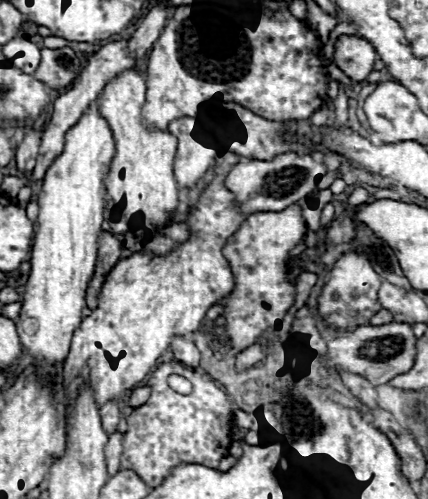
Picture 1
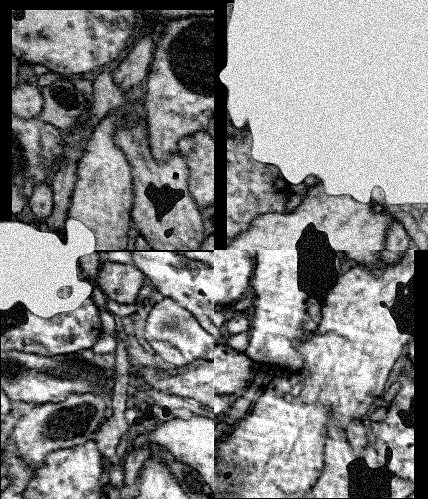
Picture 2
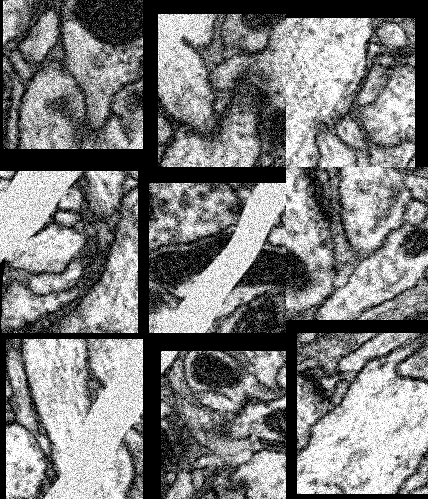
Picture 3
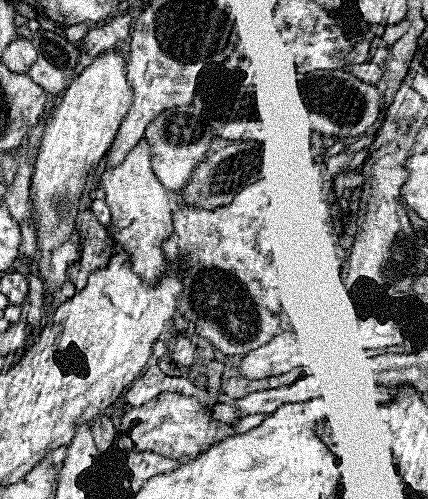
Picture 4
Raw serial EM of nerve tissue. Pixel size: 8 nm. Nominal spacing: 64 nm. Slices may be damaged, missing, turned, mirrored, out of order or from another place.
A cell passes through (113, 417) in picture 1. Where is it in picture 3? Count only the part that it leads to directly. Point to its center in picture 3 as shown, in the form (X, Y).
(347, 129)

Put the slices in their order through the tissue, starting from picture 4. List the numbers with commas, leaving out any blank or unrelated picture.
4, 3, 2, 1

